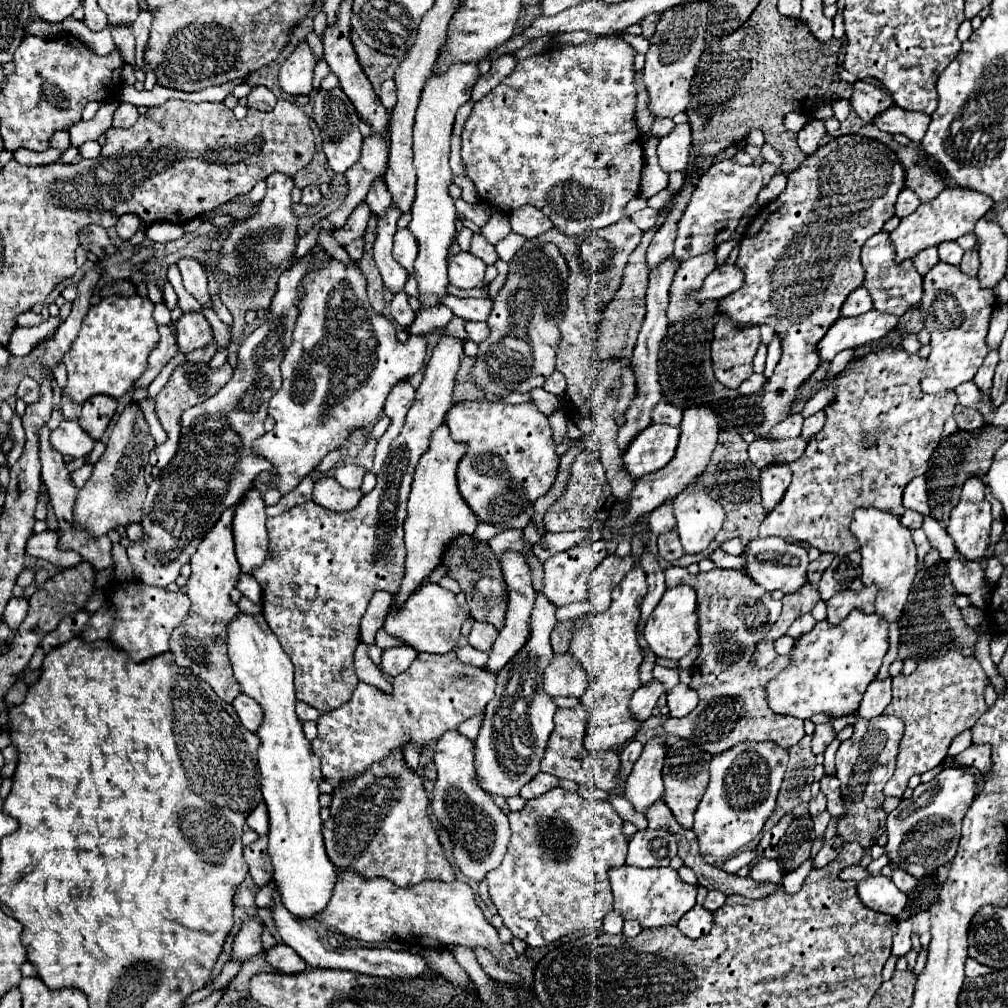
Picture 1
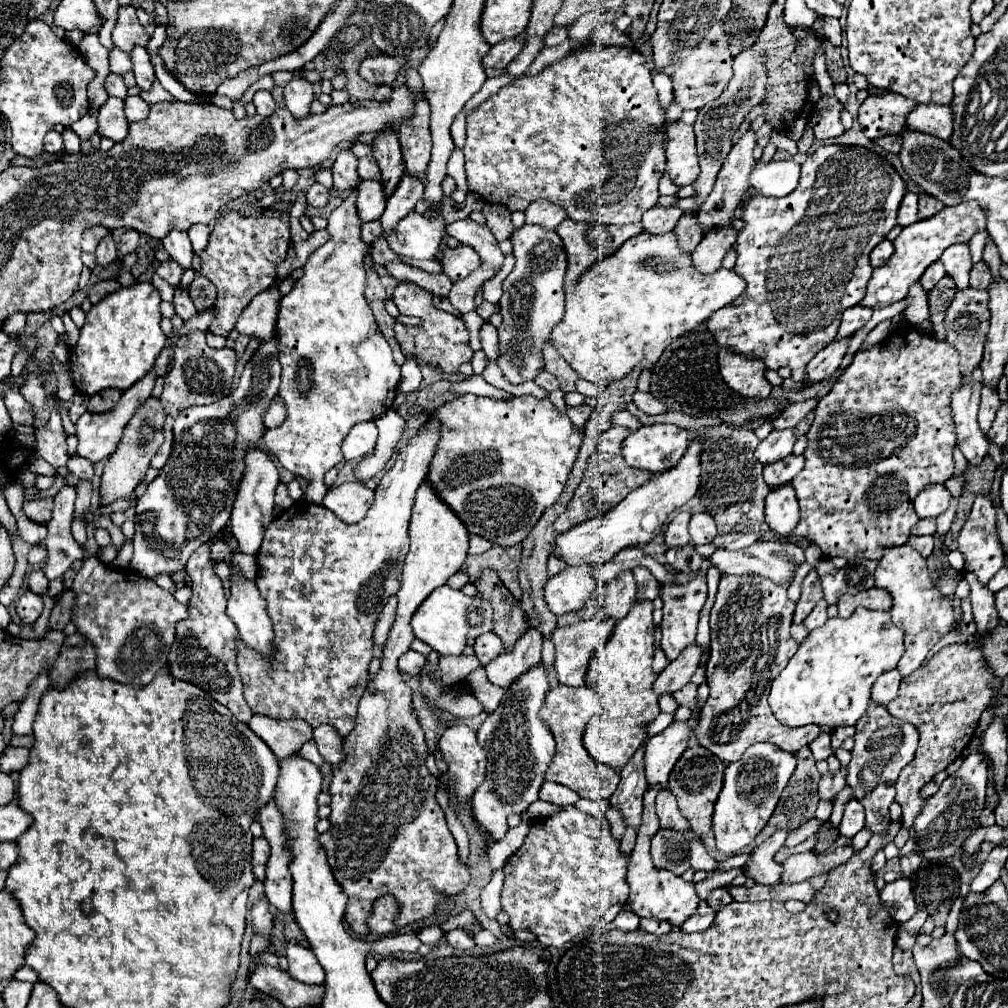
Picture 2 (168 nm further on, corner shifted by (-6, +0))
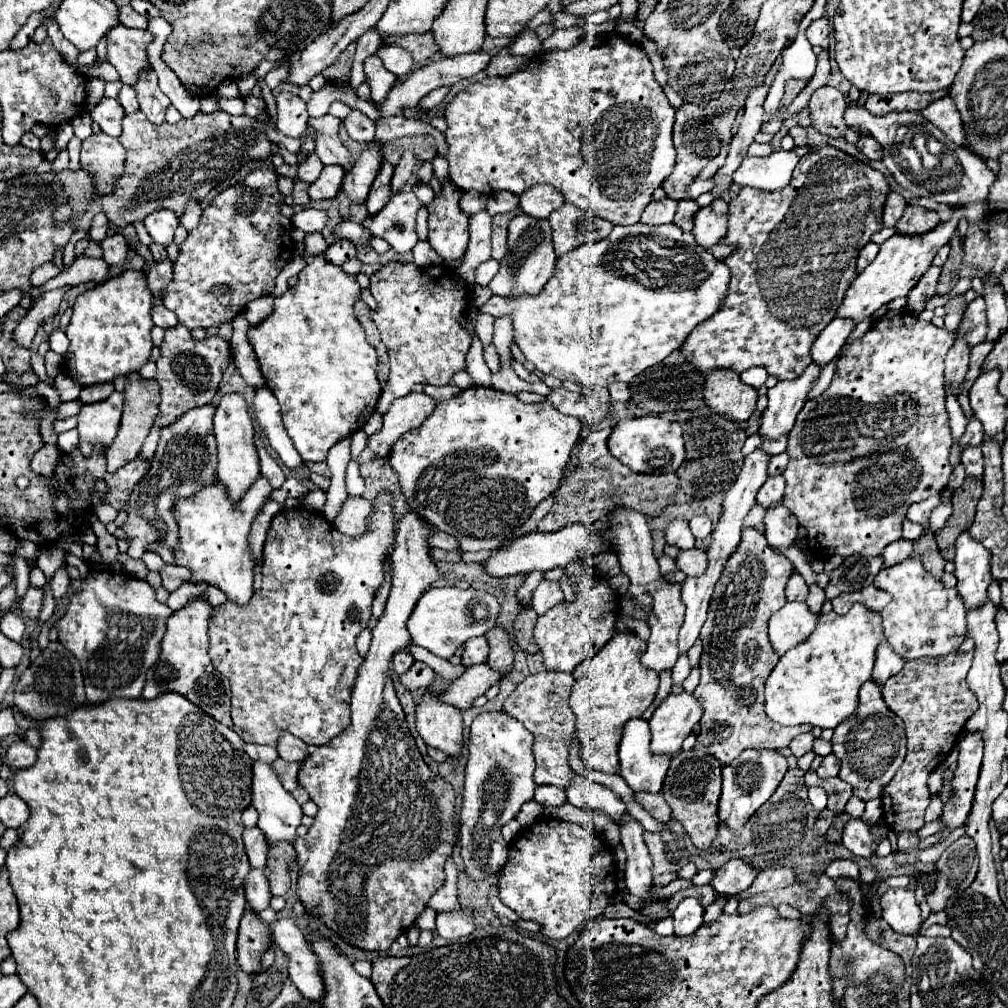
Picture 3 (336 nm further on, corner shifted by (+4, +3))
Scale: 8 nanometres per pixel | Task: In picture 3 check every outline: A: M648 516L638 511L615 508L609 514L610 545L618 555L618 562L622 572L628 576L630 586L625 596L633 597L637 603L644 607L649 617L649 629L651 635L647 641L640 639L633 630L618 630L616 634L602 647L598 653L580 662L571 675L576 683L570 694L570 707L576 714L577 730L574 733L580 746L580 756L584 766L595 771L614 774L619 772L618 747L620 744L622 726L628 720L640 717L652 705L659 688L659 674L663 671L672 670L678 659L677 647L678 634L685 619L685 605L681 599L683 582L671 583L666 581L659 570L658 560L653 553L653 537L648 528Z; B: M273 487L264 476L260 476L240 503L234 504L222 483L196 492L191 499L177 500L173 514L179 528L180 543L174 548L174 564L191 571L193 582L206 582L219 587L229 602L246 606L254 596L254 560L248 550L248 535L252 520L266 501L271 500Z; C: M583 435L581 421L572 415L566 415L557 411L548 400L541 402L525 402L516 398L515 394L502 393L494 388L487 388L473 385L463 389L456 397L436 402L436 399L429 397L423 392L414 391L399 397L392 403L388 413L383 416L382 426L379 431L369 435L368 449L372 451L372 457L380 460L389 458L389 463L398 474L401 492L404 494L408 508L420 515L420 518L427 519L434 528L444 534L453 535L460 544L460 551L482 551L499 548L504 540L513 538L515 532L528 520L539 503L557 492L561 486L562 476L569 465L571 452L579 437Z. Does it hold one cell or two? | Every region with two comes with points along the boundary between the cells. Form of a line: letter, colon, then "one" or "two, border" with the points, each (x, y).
A: two, border (647, 641), (640, 661), (659, 673)
B: one
C: two, border (437, 402), (420, 424), (408, 430), (391, 447), (389, 457)

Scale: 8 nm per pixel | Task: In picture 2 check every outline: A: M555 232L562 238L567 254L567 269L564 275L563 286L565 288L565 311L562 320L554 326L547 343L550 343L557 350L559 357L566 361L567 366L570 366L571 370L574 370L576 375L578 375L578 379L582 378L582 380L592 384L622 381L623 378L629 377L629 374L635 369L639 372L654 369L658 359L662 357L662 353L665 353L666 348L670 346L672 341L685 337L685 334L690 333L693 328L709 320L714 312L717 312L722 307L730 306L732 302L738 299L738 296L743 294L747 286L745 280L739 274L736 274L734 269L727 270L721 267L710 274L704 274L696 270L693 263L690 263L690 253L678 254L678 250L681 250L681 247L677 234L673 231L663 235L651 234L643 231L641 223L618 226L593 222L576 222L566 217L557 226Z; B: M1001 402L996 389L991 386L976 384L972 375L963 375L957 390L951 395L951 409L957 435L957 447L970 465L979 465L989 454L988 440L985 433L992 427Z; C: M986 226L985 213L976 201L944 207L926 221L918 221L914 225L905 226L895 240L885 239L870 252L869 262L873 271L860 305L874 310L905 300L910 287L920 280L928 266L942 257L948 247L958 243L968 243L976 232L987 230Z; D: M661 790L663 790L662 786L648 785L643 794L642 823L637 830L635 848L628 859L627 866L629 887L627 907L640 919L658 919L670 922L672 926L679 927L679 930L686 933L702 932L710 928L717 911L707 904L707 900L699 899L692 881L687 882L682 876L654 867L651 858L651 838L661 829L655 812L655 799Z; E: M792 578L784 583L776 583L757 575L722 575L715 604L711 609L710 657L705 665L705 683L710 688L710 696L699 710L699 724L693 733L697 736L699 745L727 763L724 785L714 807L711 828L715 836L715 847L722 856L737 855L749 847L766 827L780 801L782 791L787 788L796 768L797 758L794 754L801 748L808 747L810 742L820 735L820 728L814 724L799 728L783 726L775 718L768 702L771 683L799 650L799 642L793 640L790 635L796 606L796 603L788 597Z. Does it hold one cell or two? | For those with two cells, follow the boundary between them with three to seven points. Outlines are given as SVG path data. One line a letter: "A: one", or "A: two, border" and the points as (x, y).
A: two, border (643, 231), (626, 239), (612, 253), (598, 258), (577, 279), (572, 288), (565, 291)
B: two, border (983, 385), (976, 418), (979, 428), (984, 433)
C: two, border (893, 241), (893, 252), (881, 265), (873, 268)
D: two, border (699, 899), (694, 912), (679, 927)
E: two, border (793, 754), (769, 742), (756, 742), (736, 761), (727, 763)

